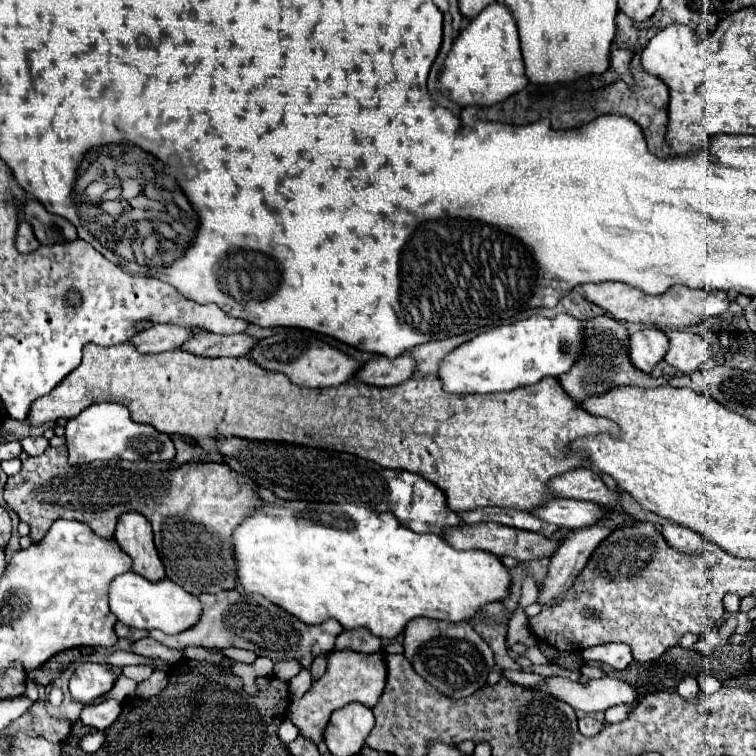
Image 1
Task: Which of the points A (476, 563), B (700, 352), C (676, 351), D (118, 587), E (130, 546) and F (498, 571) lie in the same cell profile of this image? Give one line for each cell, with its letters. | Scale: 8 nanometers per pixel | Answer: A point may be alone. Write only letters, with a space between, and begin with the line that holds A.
A F
B C
D
E

